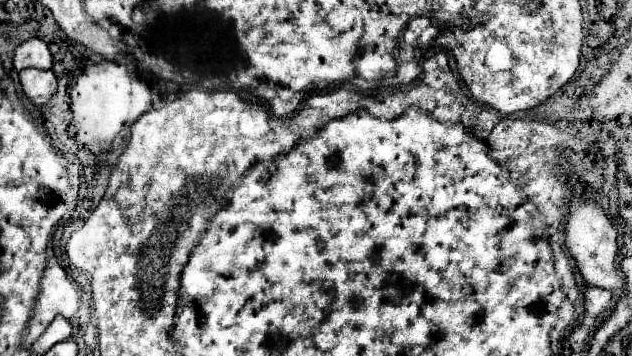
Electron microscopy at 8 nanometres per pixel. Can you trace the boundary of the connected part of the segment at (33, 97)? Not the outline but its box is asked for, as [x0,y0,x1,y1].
[20,69,56,105]

